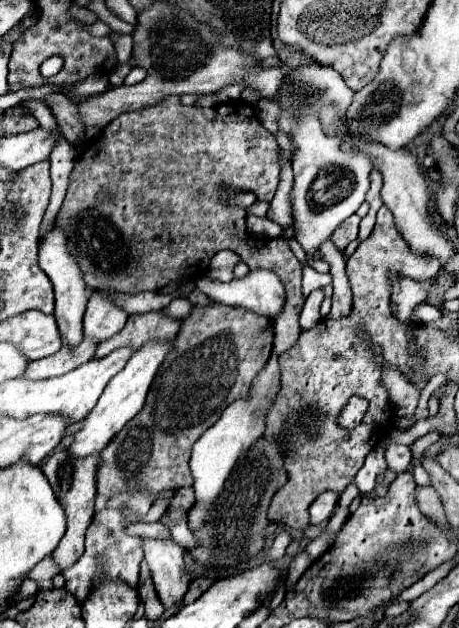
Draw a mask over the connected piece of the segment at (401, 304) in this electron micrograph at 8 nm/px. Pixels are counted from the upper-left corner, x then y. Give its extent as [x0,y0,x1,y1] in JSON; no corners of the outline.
[391,277,433,325]

